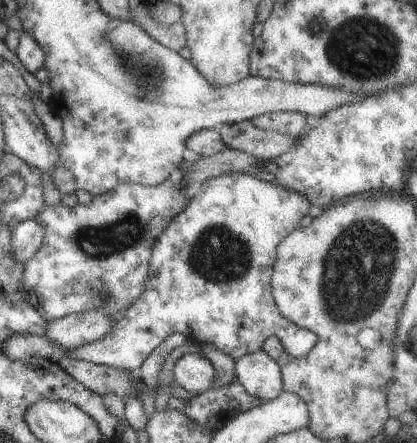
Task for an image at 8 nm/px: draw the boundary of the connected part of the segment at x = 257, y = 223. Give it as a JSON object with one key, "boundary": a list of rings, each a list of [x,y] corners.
{"boundary":[[[231,173],[210,178],[200,186],[200,190],[189,201],[185,210],[182,210],[177,216],[175,216],[175,218],[173,218],[169,223],[169,226],[167,226],[167,228],[157,237],[156,243],[152,248],[152,255],[149,263],[149,282],[142,294],[139,295],[139,298],[131,304],[131,306],[125,311],[125,314],[118,321],[114,322],[111,330],[107,332],[105,336],[102,336],[100,339],[86,345],[72,347],[68,350],[65,357],[101,363],[112,367],[119,367],[120,369],[127,369],[128,371],[132,371],[133,369],[139,370],[141,364],[143,364],[143,360],[145,360],[151,352],[153,352],[170,334],[173,333],[183,333],[185,336],[195,340],[195,342],[201,346],[210,345],[213,348],[221,349],[234,361],[239,360],[239,358],[247,353],[261,349],[261,345],[265,342],[265,339],[271,335],[280,338],[284,349],[291,356],[305,356],[305,354],[307,354],[307,352],[317,344],[317,334],[315,334],[315,332],[309,332],[309,330],[301,328],[299,325],[293,324],[289,319],[281,316],[281,313],[277,310],[277,305],[275,304],[272,295],[270,278],[274,271],[274,262],[276,259],[278,244],[283,239],[286,239],[291,232],[297,230],[301,226],[299,221],[303,216],[307,215],[309,208],[311,208],[311,204],[304,194],[274,185],[273,183],[259,181],[251,175]]]}

